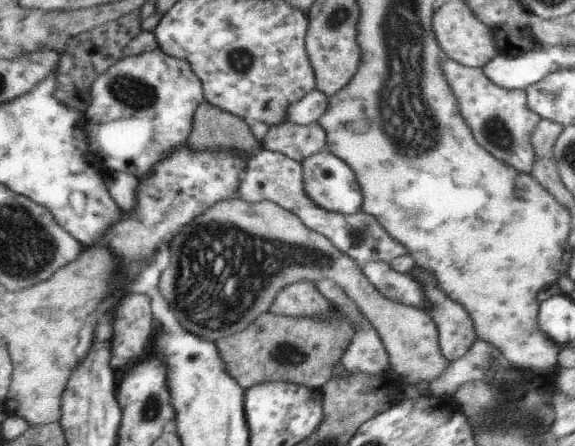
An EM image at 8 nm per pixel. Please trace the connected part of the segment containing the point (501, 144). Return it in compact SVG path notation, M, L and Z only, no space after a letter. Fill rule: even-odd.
M444 57L442 70L459 101L464 120L468 120L472 132L476 132L476 140L480 140L498 160L520 168L520 173L532 174L536 159L534 132L542 118L528 106L527 93L523 89L500 88L489 80L483 67L464 66L451 58Z

